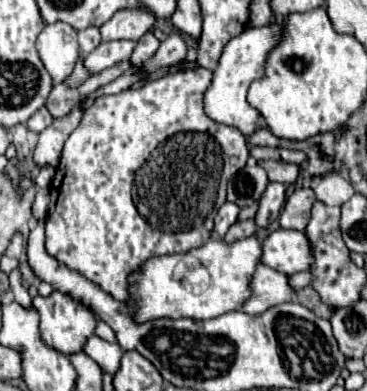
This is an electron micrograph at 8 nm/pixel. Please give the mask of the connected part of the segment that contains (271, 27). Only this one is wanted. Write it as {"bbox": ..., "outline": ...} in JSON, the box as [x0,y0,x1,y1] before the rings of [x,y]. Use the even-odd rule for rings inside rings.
{"bbox":[204,16,286,138],"outline":[[[282,16],[282,20],[280,22],[276,20],[274,24],[266,24],[260,28],[246,28],[240,36],[232,38],[226,44],[222,58],[218,62],[218,68],[214,70],[212,84],[204,94],[206,114],[216,122],[222,122],[226,126],[240,130],[246,138],[258,130],[258,118],[260,118],[260,112],[246,102],[248,86],[252,84],[252,80],[264,78],[266,58],[280,44],[280,40],[284,36],[284,24],[286,24],[286,16]]]}

